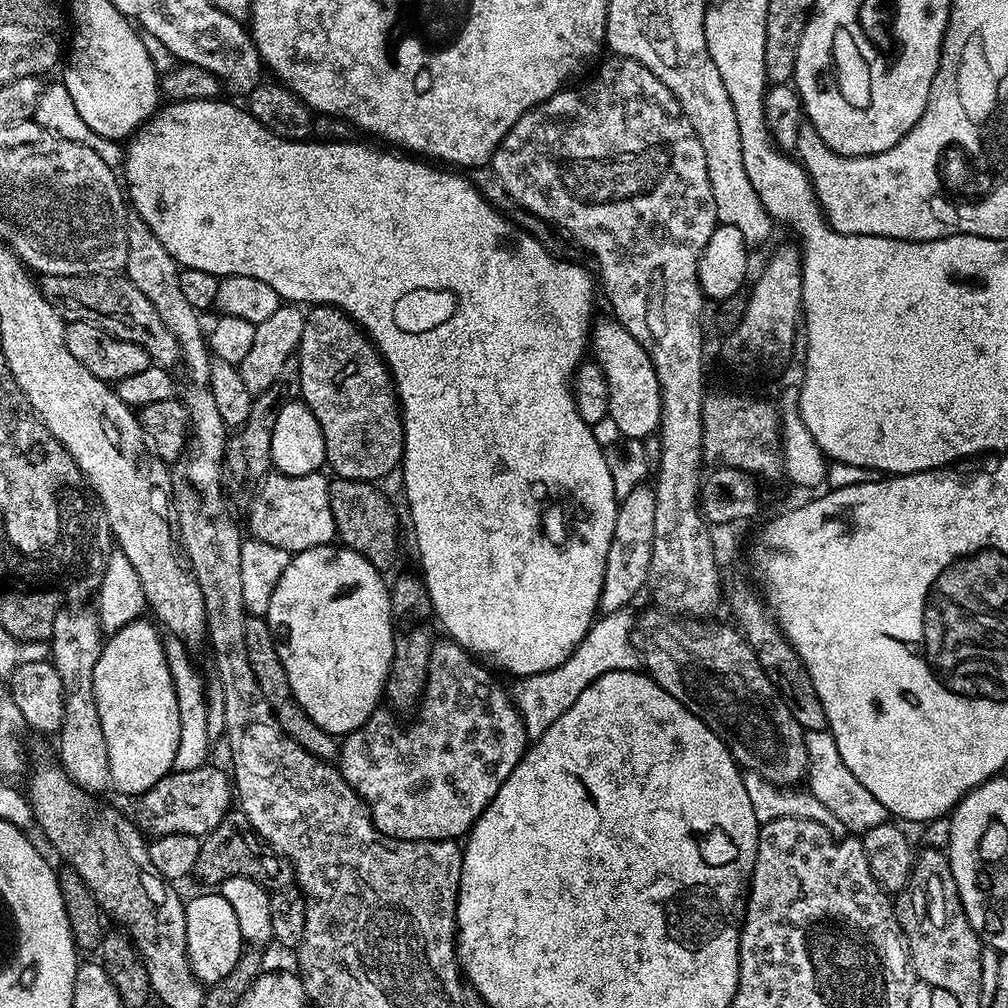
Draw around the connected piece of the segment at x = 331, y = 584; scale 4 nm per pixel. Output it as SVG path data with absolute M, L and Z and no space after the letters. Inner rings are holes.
M323 544L302 550L295 553L286 570L282 570L282 578L278 578L266 610L278 658L282 658L282 666L286 666L286 678L290 678L294 698L317 726L337 738L362 727L382 704L384 683L394 658L394 630L390 584L380 576L383 576L381 569L349 548Z

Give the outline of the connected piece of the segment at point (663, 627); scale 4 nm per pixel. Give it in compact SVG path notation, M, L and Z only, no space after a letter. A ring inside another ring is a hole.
M663 610L644 612L634 624L634 636L638 641L638 655L646 669L660 687L661 692L670 694L690 710L730 750L730 754L741 769L762 774L764 780L781 786L796 786L805 779L808 770L803 728L794 722L786 702L778 694L778 690L770 682L770 678L762 670L754 650L740 635L735 627L727 628L724 624L708 624L712 622L689 622L677 618Z

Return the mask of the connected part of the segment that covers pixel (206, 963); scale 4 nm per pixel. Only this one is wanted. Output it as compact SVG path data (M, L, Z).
M208 890L205 896L196 896L184 905L186 914L186 950L190 958L190 966L194 970L200 983L211 986L226 978L230 970L238 962L242 949L246 942L238 930L238 918L234 915L234 909L226 898L220 896L219 891Z

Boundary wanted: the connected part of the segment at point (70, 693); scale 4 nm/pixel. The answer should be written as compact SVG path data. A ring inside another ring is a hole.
M72 610L67 614L61 614L54 620L54 630L50 637L50 659L52 665L58 670L58 678L62 678L62 686L64 687L64 721L60 727L58 733L58 739L60 739L60 757L58 757L58 763L60 767L66 770L66 774L81 790L84 792L91 792L93 794L101 794L100 792L109 791L112 779L110 778L110 758L106 754L106 738L102 735L102 722L98 718L98 706L94 702L94 662L98 662L100 657L100 650L102 647L102 635L100 636L100 628L102 632L102 620L95 616L92 612L76 612L80 610Z

